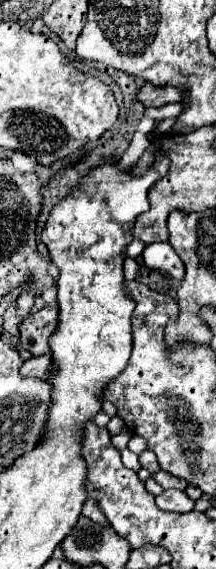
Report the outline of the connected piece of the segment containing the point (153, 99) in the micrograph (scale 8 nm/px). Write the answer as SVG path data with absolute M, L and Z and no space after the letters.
M144 84L138 94L136 94L136 100L148 108L148 106L164 106L164 104L170 104L170 102L180 102L182 100L182 94L176 92L176 88L156 88L152 84Z

